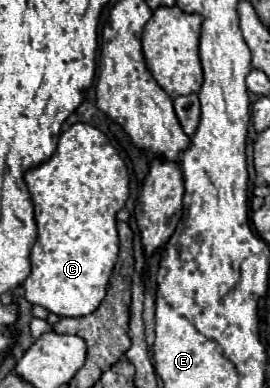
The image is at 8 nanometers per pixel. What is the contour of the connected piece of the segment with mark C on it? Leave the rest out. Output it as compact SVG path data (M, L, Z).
M77 122L59 136L55 154L41 166L25 174L27 188L35 204L35 220L39 228L37 242L31 250L31 274L21 284L25 298L57 316L87 316L95 312L105 298L107 282L119 254L119 238L115 228L117 212L129 200L129 170L111 140L91 124Z

